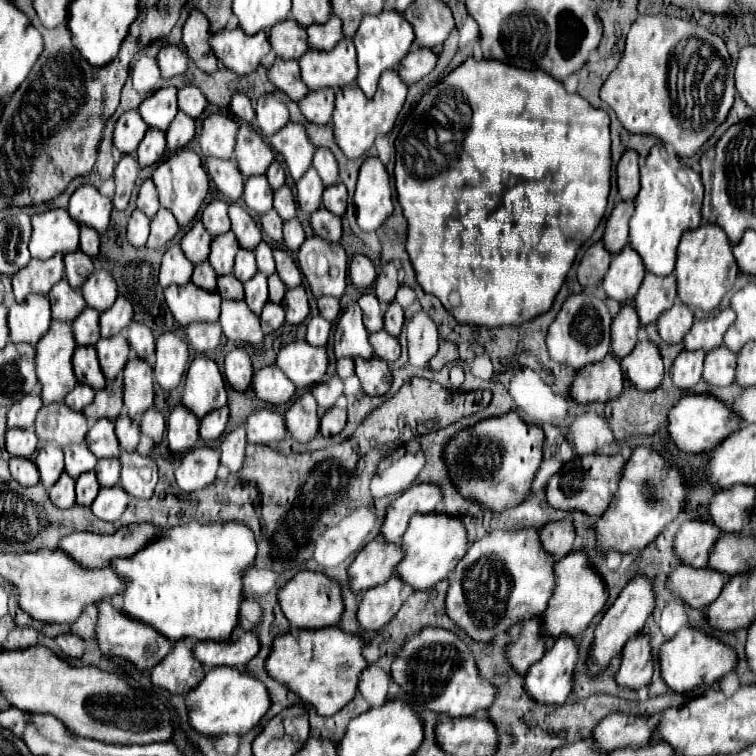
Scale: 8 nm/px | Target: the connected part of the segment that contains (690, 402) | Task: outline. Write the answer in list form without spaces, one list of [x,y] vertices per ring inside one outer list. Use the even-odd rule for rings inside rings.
[[[687,393],[681,397],[681,401],[669,411],[669,435],[673,443],[689,453],[701,453],[701,451],[711,451],[725,439],[725,435],[731,435],[737,431],[741,423],[733,419],[733,411],[729,411],[729,405],[717,399],[715,395],[697,395],[697,393]]]

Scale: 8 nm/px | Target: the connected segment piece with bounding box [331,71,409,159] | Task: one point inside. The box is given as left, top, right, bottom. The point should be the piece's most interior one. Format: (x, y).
(358, 121)

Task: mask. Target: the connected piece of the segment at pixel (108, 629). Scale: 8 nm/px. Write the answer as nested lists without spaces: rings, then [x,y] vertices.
[[[99,603],[99,621],[97,621],[97,641],[101,651],[107,657],[123,657],[137,665],[137,669],[149,669],[157,665],[173,647],[171,639],[165,639],[155,627],[135,623],[135,619],[129,619],[125,611],[115,607],[113,603]]]

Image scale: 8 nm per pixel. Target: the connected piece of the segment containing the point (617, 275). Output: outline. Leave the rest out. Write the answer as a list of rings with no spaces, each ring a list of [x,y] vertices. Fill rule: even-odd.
[[[625,245],[611,261],[611,267],[603,279],[603,289],[609,299],[631,301],[645,277],[645,265],[641,265],[641,255],[635,255],[633,247]]]

